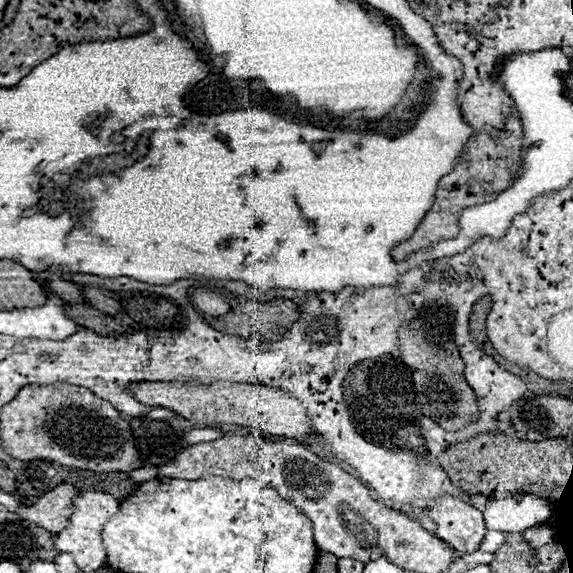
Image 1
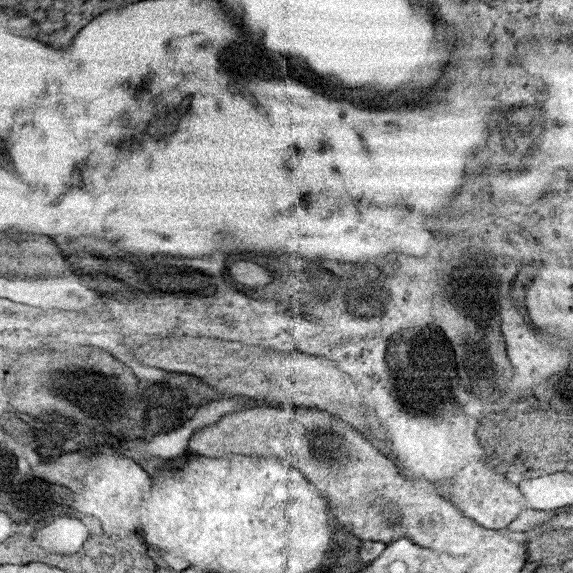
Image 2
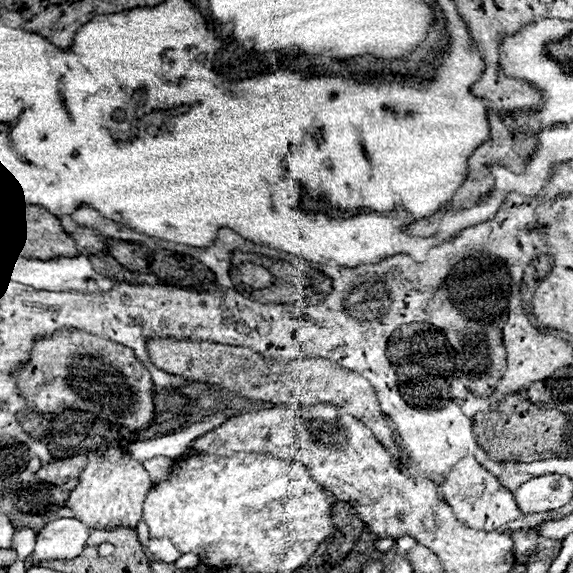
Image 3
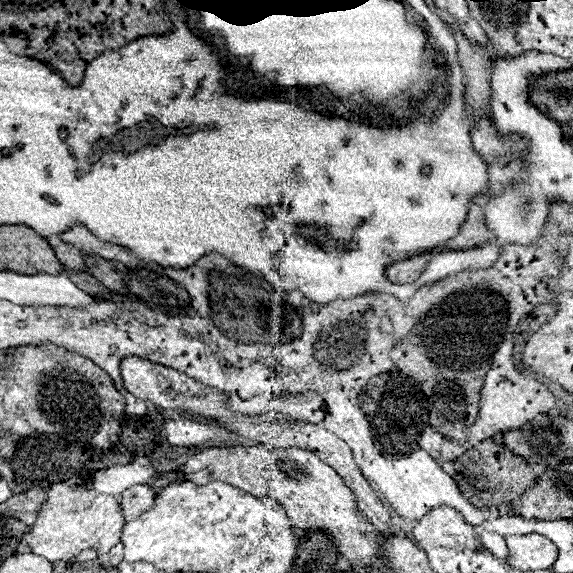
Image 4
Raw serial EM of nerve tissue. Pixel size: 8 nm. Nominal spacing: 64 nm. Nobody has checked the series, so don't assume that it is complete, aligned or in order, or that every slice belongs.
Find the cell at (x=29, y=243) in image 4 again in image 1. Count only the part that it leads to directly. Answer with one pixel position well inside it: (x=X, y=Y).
(x=1, y=286)

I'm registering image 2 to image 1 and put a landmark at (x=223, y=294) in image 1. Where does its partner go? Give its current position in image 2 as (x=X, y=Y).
(x=264, y=267)

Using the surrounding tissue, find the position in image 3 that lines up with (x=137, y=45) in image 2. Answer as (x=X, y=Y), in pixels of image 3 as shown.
(x=134, y=51)

